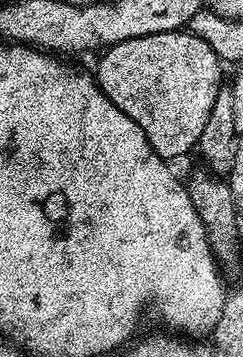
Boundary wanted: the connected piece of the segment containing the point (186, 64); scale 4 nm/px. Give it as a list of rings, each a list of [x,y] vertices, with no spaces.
[[[182,29],[122,40],[102,53],[96,81],[106,97],[145,131],[159,157],[174,161],[192,152],[223,88],[223,63],[209,43]]]

